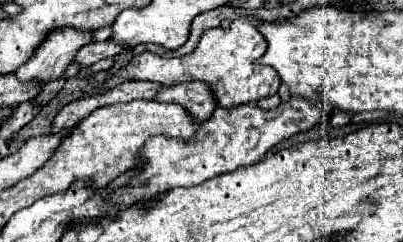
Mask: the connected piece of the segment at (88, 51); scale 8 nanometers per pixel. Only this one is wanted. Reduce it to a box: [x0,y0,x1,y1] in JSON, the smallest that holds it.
[75,41,117,67]

